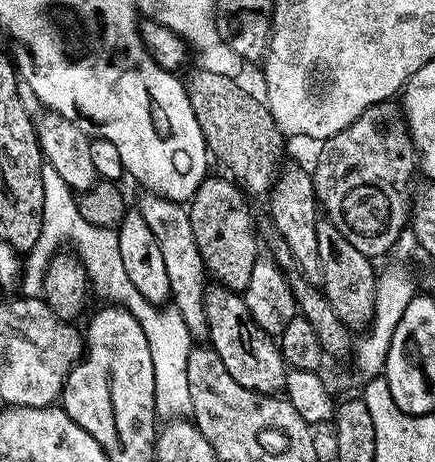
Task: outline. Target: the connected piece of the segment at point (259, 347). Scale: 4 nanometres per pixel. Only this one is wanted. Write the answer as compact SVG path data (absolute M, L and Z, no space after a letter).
M214 283L207 285L205 291L205 319L207 320L207 341L217 351L221 363L225 363L225 371L241 383L241 387L249 387L249 391L279 395L287 387L287 366L283 364L283 356L276 338L265 332L249 315L249 307L245 307L242 295Z

